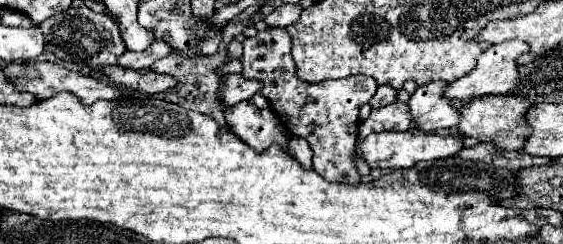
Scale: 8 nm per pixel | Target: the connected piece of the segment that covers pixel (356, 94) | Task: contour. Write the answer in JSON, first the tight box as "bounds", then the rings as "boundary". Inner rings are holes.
{"bounds":[241,29,377,185],"boundary":[[[269,29],[257,33],[253,39],[243,41],[241,55],[245,79],[261,81],[261,95],[269,99],[273,113],[281,119],[287,131],[295,137],[301,137],[309,143],[313,151],[313,167],[327,181],[341,181],[347,185],[359,185],[361,175],[353,163],[352,154],[357,143],[359,131],[359,107],[369,103],[377,83],[373,77],[353,75],[347,79],[329,79],[317,85],[297,79],[295,65],[291,59],[291,41],[285,29]]]}

